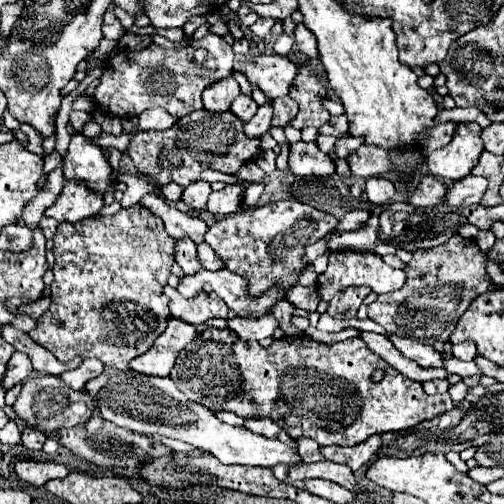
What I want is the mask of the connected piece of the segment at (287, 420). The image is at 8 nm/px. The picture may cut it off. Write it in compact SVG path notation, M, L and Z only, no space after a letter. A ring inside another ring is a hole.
M212 327L196 337L190 345L186 345L186 349L178 355L178 361L172 369L172 381L188 399L208 407L210 411L232 411L242 419L272 417L280 427L302 429L302 435L314 439L320 447L358 445L370 435L410 429L454 407L448 393L432 397L426 395L418 381L412 381L400 375L396 369L388 367L386 361L380 355L372 353L360 337L324 345L320 341L314 341L312 337L298 335L282 337L270 347L262 347L258 341L242 341L230 329ZM376 369L384 369L386 373L380 383L374 383L370 377L370 373L374 373Z

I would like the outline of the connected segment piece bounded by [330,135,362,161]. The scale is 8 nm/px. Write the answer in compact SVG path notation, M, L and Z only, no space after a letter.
M342 137L342 139L338 139L336 141L336 145L334 145L334 149L330 151L330 159L332 161L336 161L336 159L344 159L346 155L350 155L350 153L354 153L354 149L358 149L362 145L362 137Z

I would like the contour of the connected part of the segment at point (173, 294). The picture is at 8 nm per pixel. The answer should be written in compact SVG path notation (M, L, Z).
M164 291L170 297L172 317L178 317L190 325L200 325L212 317L226 319L226 303L216 293L200 293L194 299L184 299L178 291Z

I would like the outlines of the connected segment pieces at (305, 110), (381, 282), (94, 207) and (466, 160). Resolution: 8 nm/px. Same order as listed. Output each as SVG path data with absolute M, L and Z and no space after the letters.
M298 65L298 75L296 75L294 83L290 85L288 95L300 107L296 117L290 121L292 127L296 127L296 129L302 129L308 125L320 127L330 119L330 113L322 105L322 101L328 99L328 91L322 85L322 81L306 65Z
M348 249L348 251L330 253L328 269L326 269L326 273L322 273L318 277L318 293L320 293L320 299L324 299L324 301L330 301L330 297L334 297L334 293L338 293L350 285L370 285L370 289L376 293L390 293L390 291L400 289L404 285L404 281L406 281L406 273L402 269L392 269L376 253L358 253L358 251Z
M66 183L56 203L46 209L46 215L54 217L56 221L80 221L96 215L102 207L102 197L94 197L86 185Z
M460 123L452 141L426 157L430 173L452 181L470 175L472 167L478 163L480 153L484 151L480 135L482 129L476 123Z

